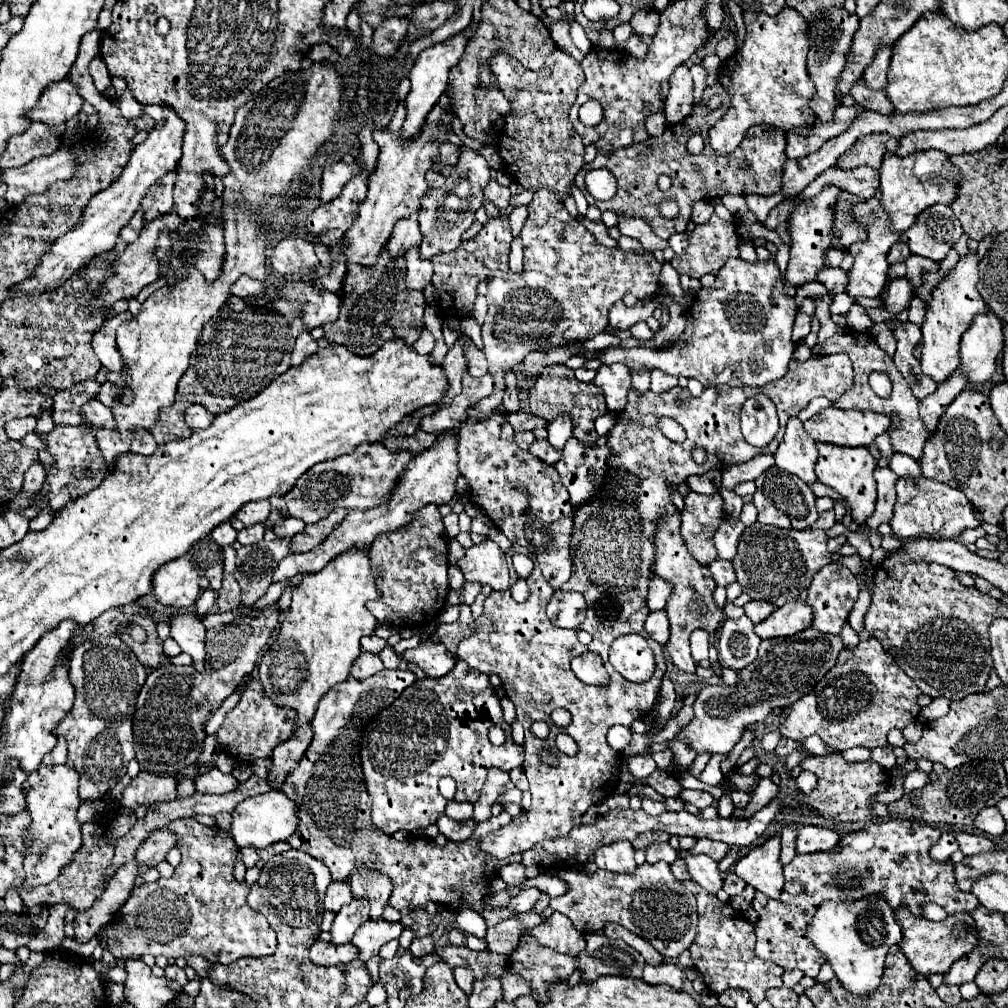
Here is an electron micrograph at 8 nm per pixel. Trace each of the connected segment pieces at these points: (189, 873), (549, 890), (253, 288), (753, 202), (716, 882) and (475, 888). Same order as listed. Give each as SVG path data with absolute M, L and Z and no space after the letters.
M195 818L173 820L167 828L177 836L177 848L183 856L181 864L175 868L175 874L171 878L161 878L153 884L143 884L139 888L133 888L129 900L105 926L107 950L117 960L141 958L145 954L153 954L153 956L163 954L167 958L181 958L195 954L195 956L203 956L209 962L221 962L221 964L231 964L247 956L261 958L273 954L277 944L273 928L269 926L263 914L255 912L247 904L247 894L251 886L247 882L237 882L233 878L237 844L233 842L231 834L215 826L203 826Z
M539 874L537 878L529 878L529 880L525 880L521 886L513 886L513 888L509 888L513 894L519 894L521 890L525 890L525 888L539 888L541 892L545 892L545 894L549 894L551 898L555 898L555 896L563 896L565 892L567 892L567 882L565 880L561 880L559 876L549 876L549 874Z
M240 276L237 278L237 282L231 286L232 295L238 296L239 298L248 298L251 300L261 292L265 292L265 288L263 288L263 282L257 282L257 280L251 280L249 276Z
M781 192L773 194L773 196L755 196L753 194L753 196L747 196L747 208L757 216L757 222L763 226L765 220L767 220L767 216L769 216L769 212L775 206L779 206L783 200L785 198L781 196Z
M677 850L677 858L683 858L691 878L709 892L717 892L723 886L717 862L705 854L691 854L689 850Z
M383 670L371 678L365 680L345 680L337 684L337 688L331 688L321 700L319 708L315 712L315 718L311 720L313 726L313 742L309 744L307 752L299 760L297 768L289 772L285 778L285 784L281 784L281 792L289 796L297 804L297 816L299 816L299 828L289 836L289 844L295 850L307 852L309 856L321 860L329 870L333 880L337 882L349 882L353 868L369 868L377 870L385 876L391 878L393 882L393 894L389 898L389 906L401 912L401 916L407 916L411 908L425 908L429 902L447 906L451 910L463 910L471 908L477 914L483 916L487 928L493 928L501 920L515 918L517 912L513 908L501 908L501 906L487 906L485 900L491 894L491 880L487 880L487 870L497 874L501 866L505 866L509 860L497 860L489 858L489 854L479 850L477 836L471 836L463 842L447 842L443 848L435 844L431 838L413 838L413 840L395 840L393 836L383 834L373 822L371 822L371 798L367 794L365 782L363 782L363 770L361 770L361 760L359 760L359 742L361 734L365 730L367 720L371 720L381 708L387 708L409 684L413 684L417 676L411 670Z

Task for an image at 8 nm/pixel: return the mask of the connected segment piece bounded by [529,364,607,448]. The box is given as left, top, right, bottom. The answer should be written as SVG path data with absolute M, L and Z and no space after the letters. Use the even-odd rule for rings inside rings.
M551 364L549 368L545 368L545 372L541 372L541 376L537 376L535 384L529 388L529 408L531 408L533 416L543 418L545 422L553 422L557 416L569 414L571 422L573 422L573 436L585 448L595 446L595 442L599 438L595 432L595 420L601 414L607 414L605 394L601 392L601 388L597 388L593 382L589 382L589 384L579 382L575 378L575 370L571 370L563 364Z

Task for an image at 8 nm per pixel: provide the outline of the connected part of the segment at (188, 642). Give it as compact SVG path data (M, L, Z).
M179 612L171 622L171 638L193 658L193 668L205 672L205 626L191 612Z

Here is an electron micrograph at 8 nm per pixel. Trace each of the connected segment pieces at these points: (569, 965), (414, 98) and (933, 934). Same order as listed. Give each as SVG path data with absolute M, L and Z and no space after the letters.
M529 934L523 936L523 942L525 944L515 948L509 958L509 968L525 978L533 988L533 998L539 1004L545 1004L545 1000L549 1000L545 984L567 980L577 968L577 958L563 956L559 952L545 952L545 948L539 946Z
M461 32L461 34L457 34L457 36L449 38L449 40L443 40L441 44L433 44L433 46L429 46L429 48L425 48L425 50L417 56L417 60L415 60L411 72L409 72L411 92L409 92L407 98L405 98L405 104L407 104L407 120L405 120L405 126L401 128L403 138L415 138L415 136L421 132L421 126L423 126L425 116L427 116L429 110L437 104L439 96L445 92L445 88L447 88L447 74L449 74L449 70L459 62L459 58L461 58L461 54L463 54L465 44L467 44L469 38L471 38L469 34Z
M907 908L895 910L897 922L903 928L903 940L899 942L901 952L909 960L911 968L923 976L945 974L955 960L969 954L977 946L977 932L971 914L951 914L941 922L931 922L927 918L915 918Z

